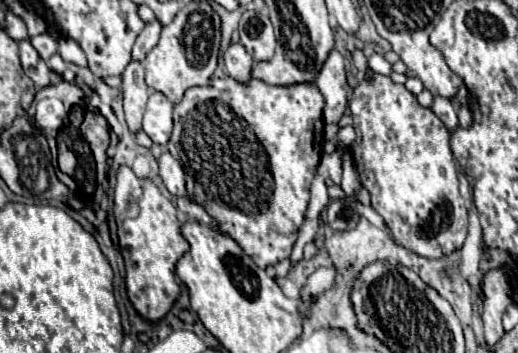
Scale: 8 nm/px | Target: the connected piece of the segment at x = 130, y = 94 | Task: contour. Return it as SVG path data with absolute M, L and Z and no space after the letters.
M130 62L122 74L124 92L124 112L130 132L142 130L142 114L148 100L148 86L144 82L144 68L140 62Z

